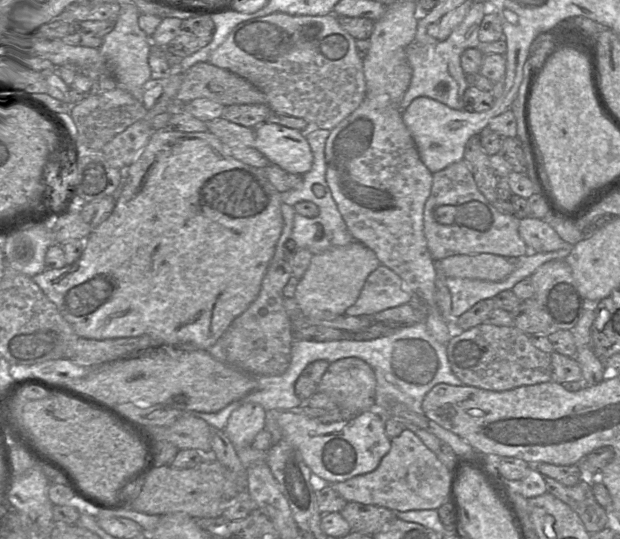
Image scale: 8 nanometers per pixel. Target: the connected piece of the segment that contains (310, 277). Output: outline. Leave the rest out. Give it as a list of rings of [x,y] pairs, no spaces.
[[[356,240],[313,254],[308,269],[298,281],[294,296],[303,316],[344,315],[357,301],[367,277],[380,265],[374,251]]]

